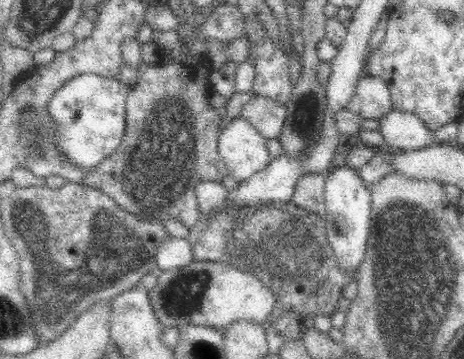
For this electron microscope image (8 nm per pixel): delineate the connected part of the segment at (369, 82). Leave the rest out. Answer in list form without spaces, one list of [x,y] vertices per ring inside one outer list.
[[[365,74],[357,81],[346,109],[367,120],[379,120],[385,116],[393,110],[386,82],[381,77]]]

